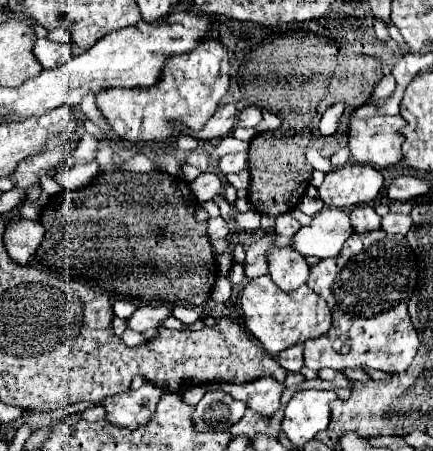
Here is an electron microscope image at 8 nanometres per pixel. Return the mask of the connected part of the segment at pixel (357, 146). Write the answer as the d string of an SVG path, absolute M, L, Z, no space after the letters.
M373 116L367 120L351 120L349 150L353 160L379 168L397 164L403 158L403 128L405 120L401 116Z

